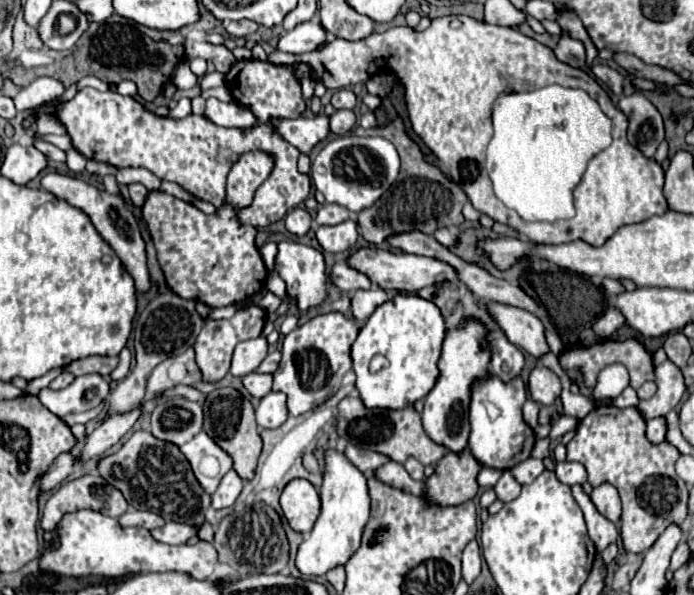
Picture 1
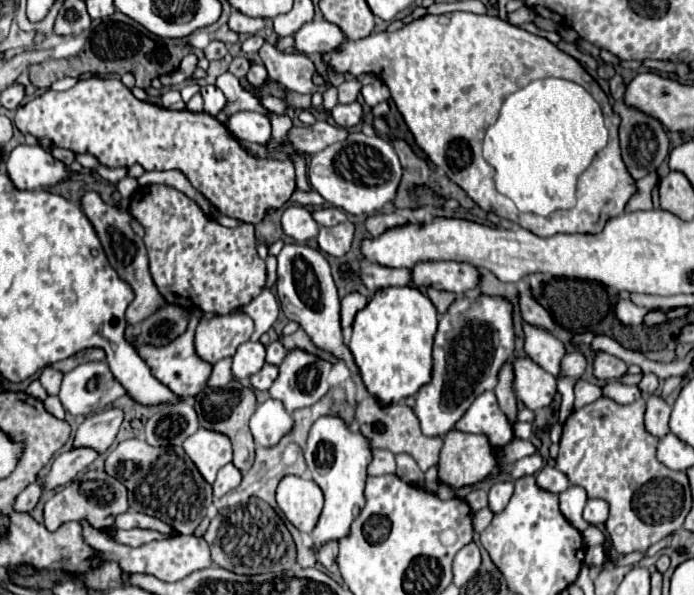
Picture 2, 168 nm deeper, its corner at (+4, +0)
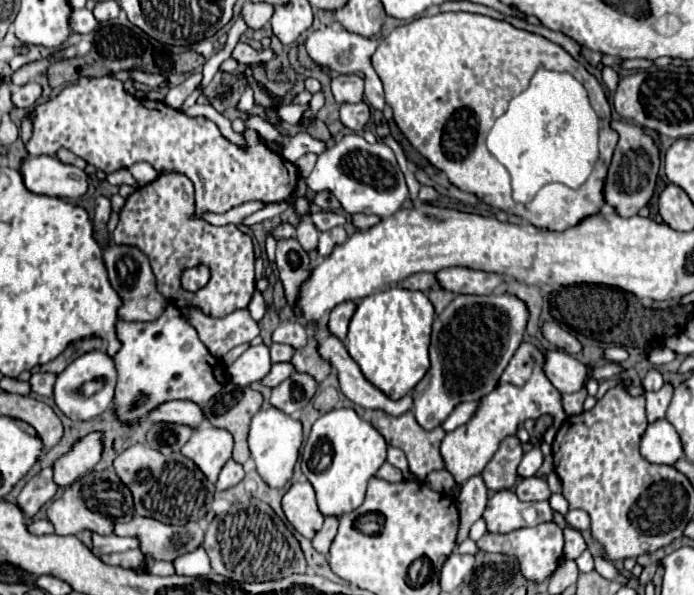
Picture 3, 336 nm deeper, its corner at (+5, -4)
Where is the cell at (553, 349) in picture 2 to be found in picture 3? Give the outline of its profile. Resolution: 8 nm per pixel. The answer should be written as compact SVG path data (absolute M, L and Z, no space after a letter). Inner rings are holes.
M548 351L544 371L560 393L576 393L584 387L586 365L564 351Z

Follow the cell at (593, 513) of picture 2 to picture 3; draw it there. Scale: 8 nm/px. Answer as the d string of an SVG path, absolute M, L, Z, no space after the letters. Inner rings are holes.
M580 509L568 511L568 513L564 515L564 519L566 519L566 523L568 523L570 527L574 527L574 529L578 529L578 531L586 531L586 529L590 527L588 515L586 515L584 511L580 511Z

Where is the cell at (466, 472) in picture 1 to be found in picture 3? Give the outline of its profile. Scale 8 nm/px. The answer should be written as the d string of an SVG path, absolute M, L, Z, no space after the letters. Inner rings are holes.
M524 341L512 355L508 367L504 369L496 391L484 395L484 399L478 401L478 409L474 411L468 423L446 433L446 437L442 439L440 451L446 469L454 475L456 483L464 483L468 477L482 473L502 439L514 435L518 425L526 419L538 419L542 415L552 415L553 426L557 429L567 419L560 391L544 375L544 353L536 345Z

